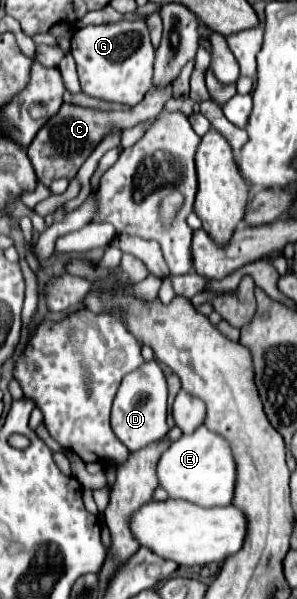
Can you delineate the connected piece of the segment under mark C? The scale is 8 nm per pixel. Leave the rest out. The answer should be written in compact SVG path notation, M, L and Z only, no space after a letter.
M150 89L136 107L130 111L98 111L98 109L88 109L88 107L78 107L78 105L62 105L58 115L50 119L34 137L34 141L28 147L28 157L34 165L34 171L38 179L50 187L54 179L60 177L74 177L82 163L90 157L90 153L96 149L96 145L112 131L112 127L122 129L122 127L134 127L150 117L156 117L162 111L162 105L172 97L172 89Z

